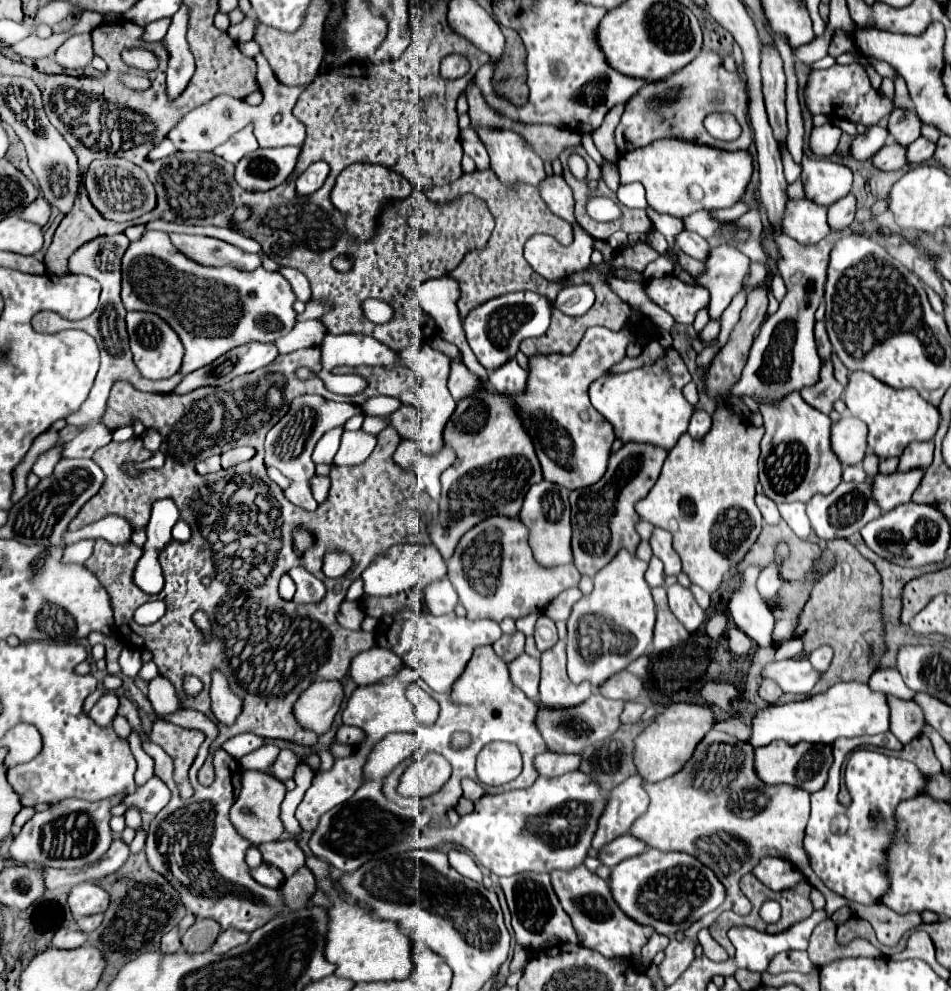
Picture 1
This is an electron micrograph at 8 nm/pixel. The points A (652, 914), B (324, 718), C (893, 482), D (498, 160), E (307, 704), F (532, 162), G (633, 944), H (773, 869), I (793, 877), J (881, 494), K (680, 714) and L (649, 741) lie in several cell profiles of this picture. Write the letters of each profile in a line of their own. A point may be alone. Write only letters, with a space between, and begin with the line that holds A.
A
B E
C J
D F
G
H I
K L

